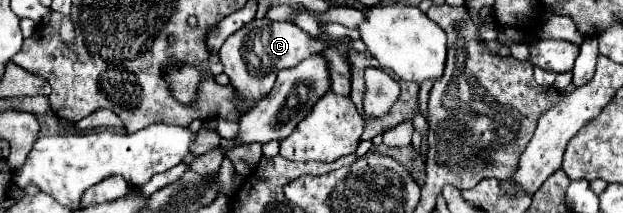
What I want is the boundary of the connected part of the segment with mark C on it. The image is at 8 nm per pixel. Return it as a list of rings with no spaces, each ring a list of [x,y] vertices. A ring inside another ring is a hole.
[[[255,19],[247,25],[243,25],[239,31],[229,35],[229,39],[219,49],[219,59],[225,67],[225,73],[231,79],[231,87],[235,89],[239,97],[237,111],[251,111],[257,101],[261,101],[265,95],[269,95],[275,77],[279,71],[295,67],[305,57],[325,51],[331,47],[329,41],[313,41],[305,31],[301,31],[293,23],[275,23],[269,19]],[[265,63],[265,65],[263,65]]]

